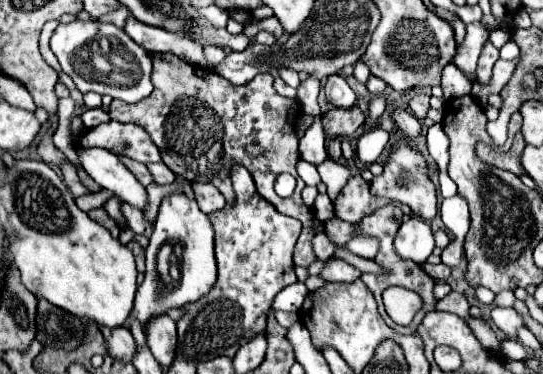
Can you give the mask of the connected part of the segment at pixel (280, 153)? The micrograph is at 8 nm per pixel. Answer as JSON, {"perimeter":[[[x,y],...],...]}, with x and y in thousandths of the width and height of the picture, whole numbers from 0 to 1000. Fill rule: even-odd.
{"perimeter":[[[315,139],[282,144],[278,214],[285,241],[267,267],[245,283],[208,267],[201,283],[204,321],[241,326],[267,342],[289,385],[308,449],[348,487],[389,487],[407,508],[422,545],[429,540],[422,449],[433,439],[451,444],[470,481],[473,513],[488,535],[495,535],[517,572],[558,594],[558,620],[543,658],[540,695],[547,711],[569,717],[584,690],[573,668],[576,620],[569,615],[576,567],[554,535],[558,481],[543,460],[543,439],[551,428],[551,369],[543,337],[554,310],[547,267],[514,257],[503,235],[506,209],[499,198],[481,198],[448,230],[433,230],[389,187],[348,176]],[[514,460],[532,460],[547,476],[547,503],[536,529],[514,529],[503,508],[503,487]]]}

